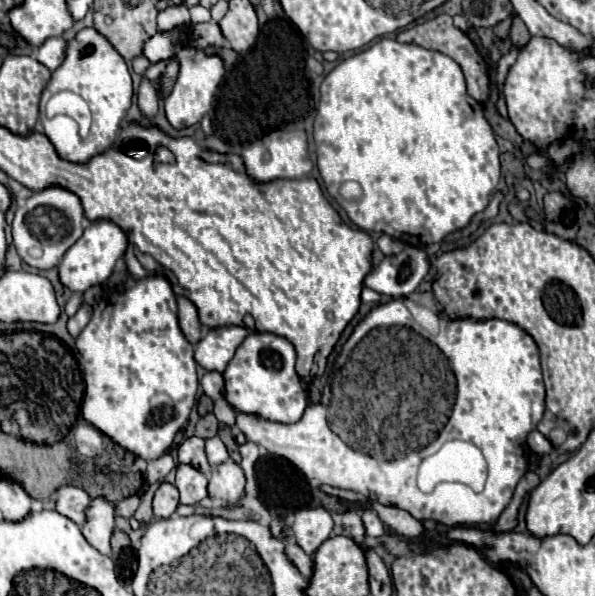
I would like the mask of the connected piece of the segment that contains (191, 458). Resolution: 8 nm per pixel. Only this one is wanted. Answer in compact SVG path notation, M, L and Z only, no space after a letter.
M188 438L180 444L178 448L178 460L180 464L190 464L194 466L198 472L208 474L208 460L206 460L206 452L204 452L204 440L202 438Z

